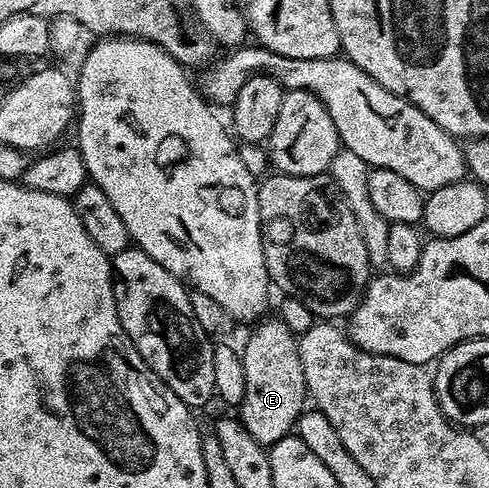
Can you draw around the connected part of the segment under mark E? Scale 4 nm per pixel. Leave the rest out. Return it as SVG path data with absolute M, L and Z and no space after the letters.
M276 315L259 320L253 329L254 334L240 349L244 363L244 399L236 413L242 425L248 427L248 435L256 443L269 447L291 436L298 418L307 408L308 394L296 334Z

